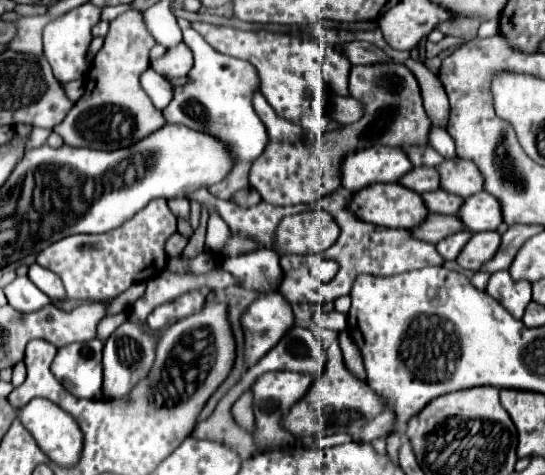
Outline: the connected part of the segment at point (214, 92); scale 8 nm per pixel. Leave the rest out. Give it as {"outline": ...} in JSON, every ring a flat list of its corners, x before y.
{"outline":[[184,28,182,30,184,34,184,44,192,50,194,54,194,66,188,74,190,82,186,86,176,86,174,88,174,98,172,102,162,110,166,120,170,124,184,124,192,130,198,130,198,132,206,132,214,138,218,138,220,142,224,142,230,150,230,154,234,156,234,162,254,162,262,150,266,148,268,144,268,132,266,132,266,126,262,124,262,120,258,118,258,114,254,112,254,106,252,106,252,98,250,94,254,92,254,86,260,86,258,82,258,74,254,70,254,66,250,66,250,62,246,60,238,60,238,58,232,58,232,56,224,56,220,52,216,52,196,30,192,28]]}

